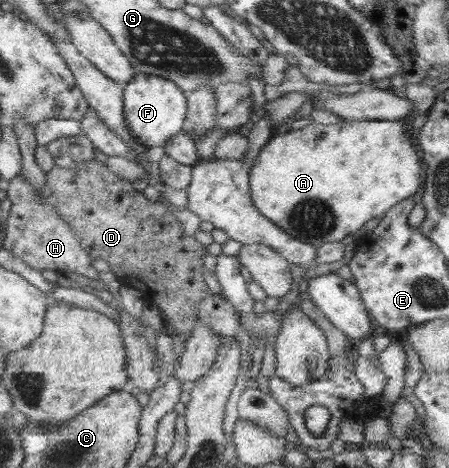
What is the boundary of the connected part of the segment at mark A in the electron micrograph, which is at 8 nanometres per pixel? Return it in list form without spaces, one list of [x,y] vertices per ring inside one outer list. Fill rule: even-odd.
[[[364,120],[346,121],[340,122],[339,124],[311,124],[306,128],[290,130],[284,135],[276,136],[276,138],[272,138],[270,142],[268,142],[268,145],[264,146],[260,152],[260,156],[258,156],[258,160],[256,160],[254,166],[252,166],[251,187],[252,197],[256,207],[260,212],[264,213],[264,216],[267,216],[268,219],[280,225],[280,228],[291,233],[291,235],[295,236],[298,240],[308,241],[310,244],[314,244],[317,248],[326,242],[340,242],[340,240],[344,240],[346,236],[356,237],[358,230],[360,230],[366,222],[370,222],[372,218],[378,218],[378,216],[382,217],[399,203],[411,199],[416,192],[420,192],[420,188],[422,188],[422,170],[424,163],[422,162],[422,156],[418,155],[419,147],[417,136],[413,136],[410,130],[411,128],[406,128],[406,124],[402,121]]]

